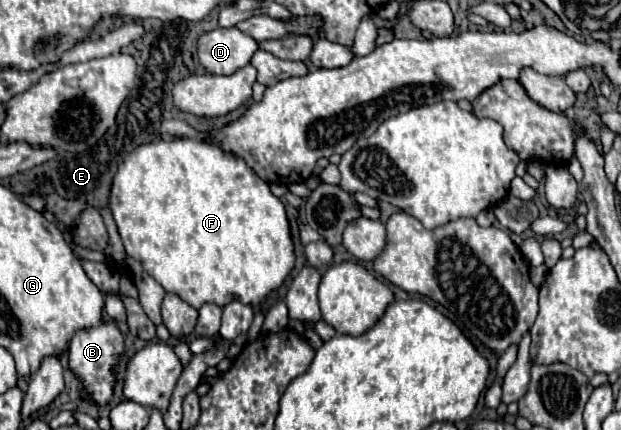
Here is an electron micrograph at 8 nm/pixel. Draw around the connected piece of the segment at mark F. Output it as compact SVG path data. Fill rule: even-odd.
M162 140L132 150L112 182L108 206L118 224L126 254L138 260L166 292L180 296L192 308L200 308L206 302L226 306L232 300L256 308L272 290L282 286L296 262L284 204L240 156L202 140Z

